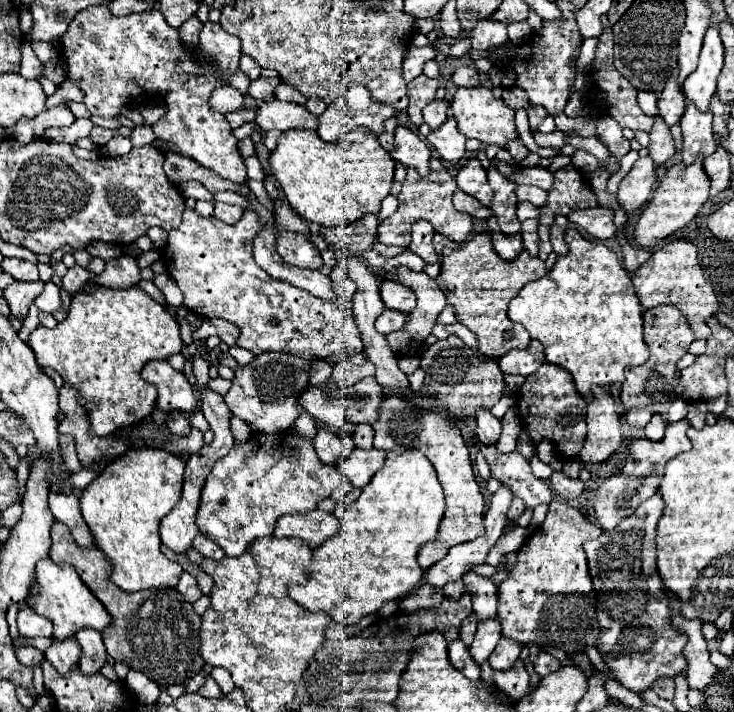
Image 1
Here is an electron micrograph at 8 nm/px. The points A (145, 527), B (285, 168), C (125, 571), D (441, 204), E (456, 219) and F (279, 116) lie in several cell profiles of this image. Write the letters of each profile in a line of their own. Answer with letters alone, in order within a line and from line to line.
A C
B
D E
F

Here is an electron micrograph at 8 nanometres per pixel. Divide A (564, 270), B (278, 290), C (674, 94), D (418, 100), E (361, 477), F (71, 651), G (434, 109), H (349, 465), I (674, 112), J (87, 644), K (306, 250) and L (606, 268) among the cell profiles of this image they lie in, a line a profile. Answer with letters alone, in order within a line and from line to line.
A L
B
C I
D
E H
F
G
J
K

